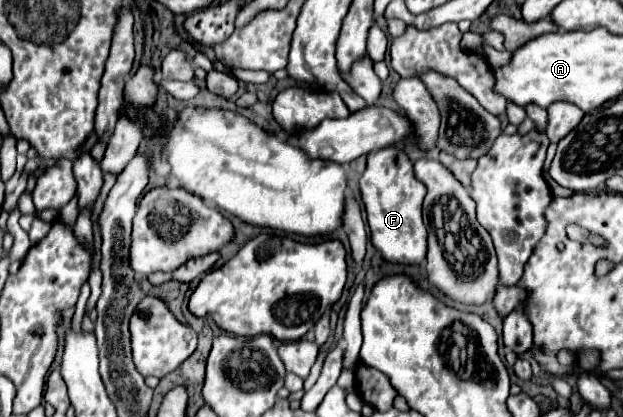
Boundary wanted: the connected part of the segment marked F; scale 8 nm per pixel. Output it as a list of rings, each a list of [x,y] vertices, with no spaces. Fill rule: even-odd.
[[[393,146],[371,152],[359,186],[375,250],[393,264],[421,264],[427,256],[427,230],[421,218],[425,186],[413,178],[413,164],[407,154],[401,150],[397,152]]]

